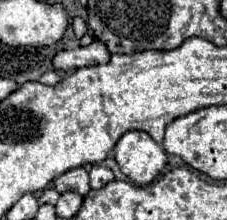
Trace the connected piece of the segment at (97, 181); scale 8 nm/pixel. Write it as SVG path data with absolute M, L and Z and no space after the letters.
M91 166L89 176L91 176L91 188L95 188L95 190L103 188L105 184L109 184L113 180L113 172L105 166Z

